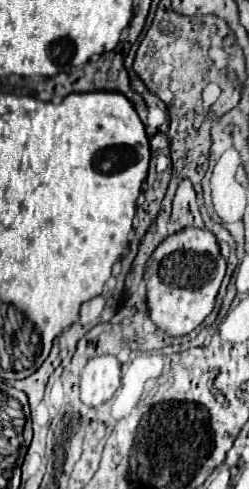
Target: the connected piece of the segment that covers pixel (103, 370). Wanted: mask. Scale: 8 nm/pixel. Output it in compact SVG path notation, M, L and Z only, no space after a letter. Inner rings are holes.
M113 355L89 359L81 375L81 401L99 407L121 387L121 363Z

